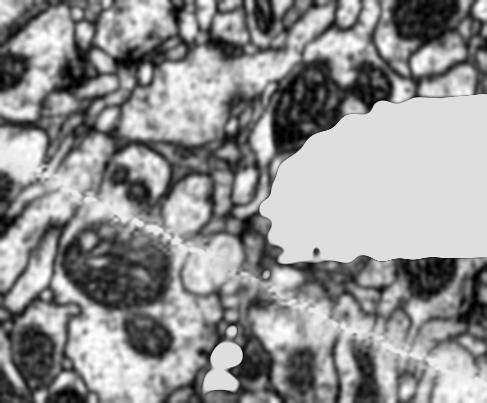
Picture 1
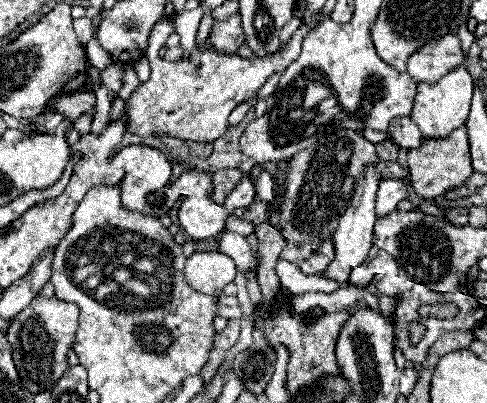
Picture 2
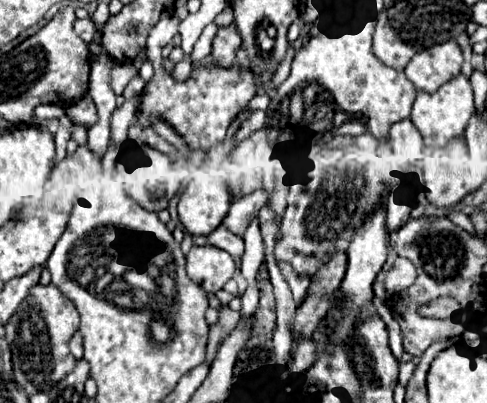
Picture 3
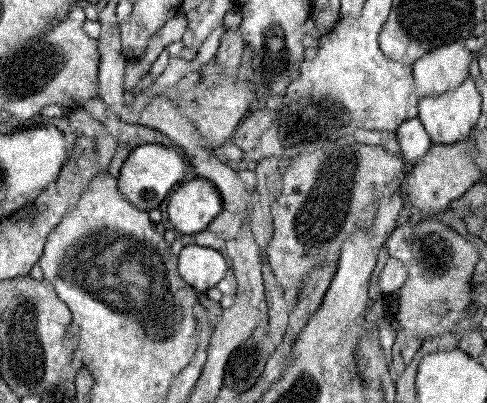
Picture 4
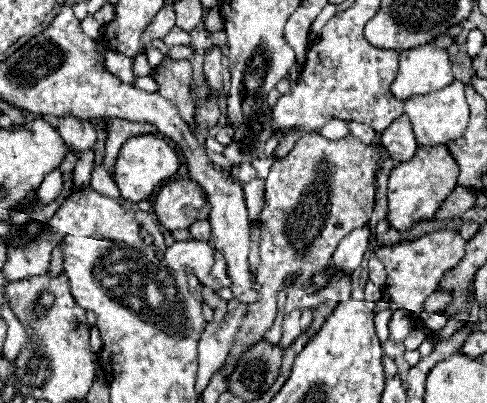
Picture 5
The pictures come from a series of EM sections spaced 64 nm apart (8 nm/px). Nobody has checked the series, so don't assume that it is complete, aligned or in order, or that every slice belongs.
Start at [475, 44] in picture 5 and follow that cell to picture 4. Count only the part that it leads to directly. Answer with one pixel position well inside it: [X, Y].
[486, 67]

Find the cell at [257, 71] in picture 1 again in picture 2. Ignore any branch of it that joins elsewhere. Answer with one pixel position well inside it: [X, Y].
[191, 99]

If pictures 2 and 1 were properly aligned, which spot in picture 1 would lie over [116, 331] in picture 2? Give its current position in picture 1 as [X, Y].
[114, 332]

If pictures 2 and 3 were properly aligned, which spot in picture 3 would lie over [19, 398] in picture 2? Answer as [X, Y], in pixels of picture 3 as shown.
[18, 395]

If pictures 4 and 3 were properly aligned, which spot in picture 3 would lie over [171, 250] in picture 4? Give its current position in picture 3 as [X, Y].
[179, 250]

